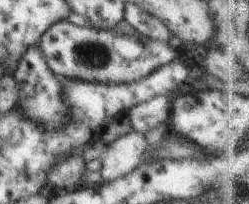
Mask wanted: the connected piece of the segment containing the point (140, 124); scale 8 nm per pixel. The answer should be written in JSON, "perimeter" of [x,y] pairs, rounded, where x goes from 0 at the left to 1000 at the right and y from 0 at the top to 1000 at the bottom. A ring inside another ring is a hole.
{"perimeter":[[[627,471],[542,515],[506,554],[538,637],[570,662],[671,603],[687,564],[687,475]]]}

